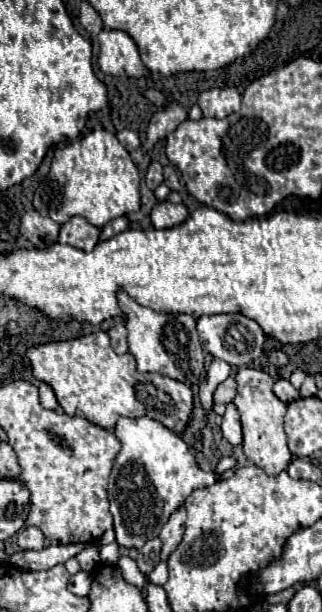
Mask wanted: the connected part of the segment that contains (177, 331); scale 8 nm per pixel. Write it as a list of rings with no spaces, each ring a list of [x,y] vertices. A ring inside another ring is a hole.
[[[119,291],[119,307],[125,311],[129,331],[129,351],[135,355],[139,373],[159,373],[185,385],[195,385],[203,373],[203,349],[191,315],[167,315],[141,307],[129,295]]]

